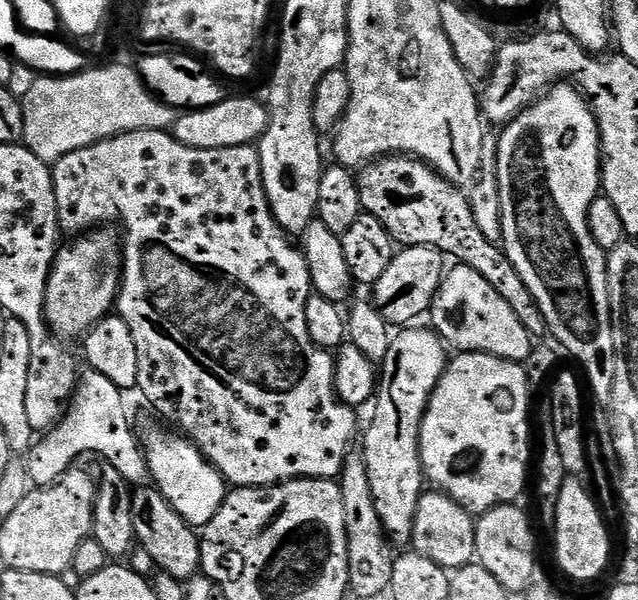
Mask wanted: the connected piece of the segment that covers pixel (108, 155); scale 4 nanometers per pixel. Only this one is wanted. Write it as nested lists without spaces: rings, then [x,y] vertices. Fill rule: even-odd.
[[[134,130],[117,135],[111,139],[105,139],[99,143],[88,145],[84,149],[76,149],[64,157],[60,157],[58,163],[53,164],[52,174],[54,176],[54,192],[56,193],[56,209],[58,210],[58,226],[70,234],[70,237],[77,237],[91,229],[101,228],[103,225],[114,225],[110,223],[120,223],[126,233],[121,240],[122,255],[125,260],[122,273],[122,290],[118,292],[118,301],[116,304],[117,314],[128,325],[132,332],[132,341],[136,341],[136,361],[138,362],[138,385],[137,390],[142,391],[142,395],[163,415],[166,419],[171,419],[175,423],[173,426],[181,431],[181,434],[190,442],[196,444],[202,450],[202,456],[213,465],[213,467],[222,474],[231,488],[236,487],[271,487],[277,483],[287,483],[289,479],[332,479],[337,480],[342,474],[342,466],[346,456],[351,454],[352,447],[350,442],[354,439],[354,434],[358,431],[358,419],[355,408],[349,407],[338,398],[338,390],[334,387],[334,365],[335,356],[326,351],[323,347],[317,347],[308,333],[308,317],[306,316],[306,306],[308,297],[312,293],[310,281],[309,265],[305,254],[296,246],[289,243],[291,240],[284,234],[282,227],[274,220],[274,214],[270,208],[268,197],[264,193],[264,181],[262,180],[262,165],[258,156],[257,146],[238,145],[236,147],[225,147],[224,149],[196,149],[184,145],[169,130]]]

